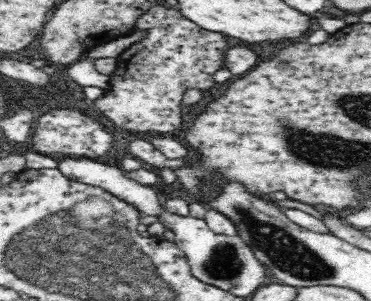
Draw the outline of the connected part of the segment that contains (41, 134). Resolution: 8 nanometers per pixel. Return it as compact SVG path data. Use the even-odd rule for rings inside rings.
M67 108L50 109L36 120L32 136L32 149L46 156L86 157L90 159L106 156L112 150L114 136L95 119Z

